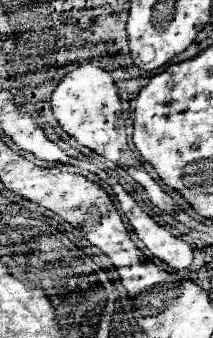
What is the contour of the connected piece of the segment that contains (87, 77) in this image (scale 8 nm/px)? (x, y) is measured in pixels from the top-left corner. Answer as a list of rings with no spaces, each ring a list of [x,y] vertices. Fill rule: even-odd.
[[[91,63],[75,67],[55,87],[55,91],[51,95],[51,109],[53,109],[57,123],[63,127],[63,131],[69,137],[73,137],[79,145],[113,161],[117,167],[127,169],[127,173],[147,191],[151,203],[155,203],[159,209],[163,209],[163,203],[173,203],[173,199],[149,177],[149,173],[145,171],[143,165],[131,167],[131,165],[125,165],[125,161],[123,161],[123,153],[129,151],[129,143],[127,143],[125,125],[115,125],[115,123],[123,121],[123,113],[121,113],[121,99],[117,95],[117,87],[111,79],[111,73],[99,69],[97,65],[91,65]]]

